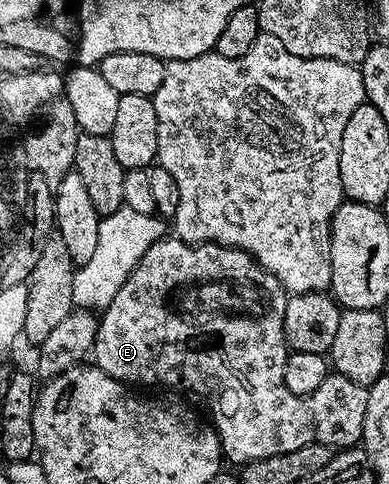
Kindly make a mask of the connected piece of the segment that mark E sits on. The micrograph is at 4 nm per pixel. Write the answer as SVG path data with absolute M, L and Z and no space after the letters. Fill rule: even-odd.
M168 236L157 244L153 244L153 248L149 248L145 256L141 256L141 260L135 265L135 271L128 276L125 284L121 284L117 296L113 296L111 303L101 311L93 351L94 365L98 366L101 372L113 376L118 382L124 384L134 384L136 387L176 386L179 390L192 390L197 397L204 398L207 401L207 410L211 413L210 425L215 427L219 437L219 447L223 449L223 458L226 461L239 462L238 464L256 462L269 456L281 456L281 452L297 452L297 448L305 448L305 444L325 444L332 448L358 447L362 443L365 428L367 387L331 372L321 384L321 388L317 388L317 392L312 394L297 396L289 392L289 388L285 388L285 364L289 351L283 335L283 321L288 297L287 291L283 289L277 276L264 270L259 261L244 250L238 250L232 246L218 246L215 242L192 244L182 242L177 237Z

